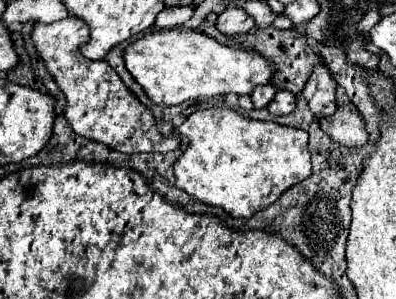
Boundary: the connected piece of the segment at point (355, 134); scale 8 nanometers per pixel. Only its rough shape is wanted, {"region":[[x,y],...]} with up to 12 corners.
{"region":[[339,103],[319,125],[335,143],[361,147],[369,139],[363,117]]}

